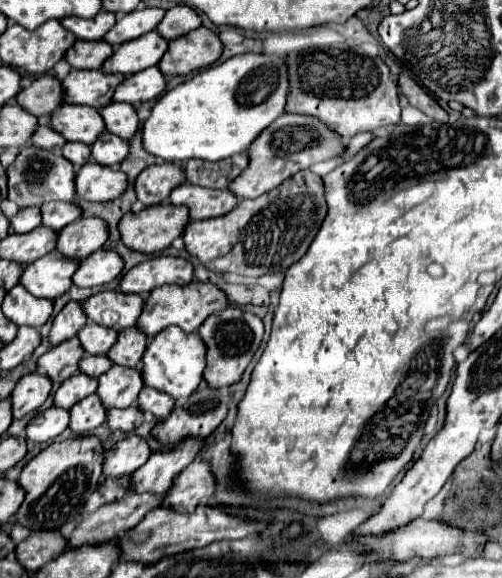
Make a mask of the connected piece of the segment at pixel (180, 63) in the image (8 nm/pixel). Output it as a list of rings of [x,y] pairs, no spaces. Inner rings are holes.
[[[198,27],[168,43],[168,51],[158,63],[162,75],[188,75],[196,69],[212,65],[222,53],[218,35],[206,27]]]

